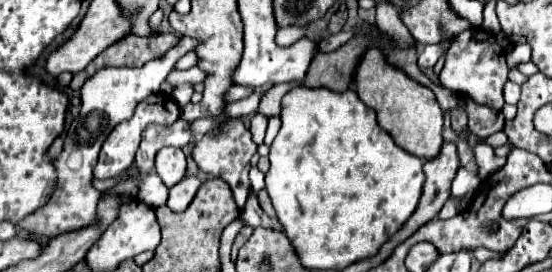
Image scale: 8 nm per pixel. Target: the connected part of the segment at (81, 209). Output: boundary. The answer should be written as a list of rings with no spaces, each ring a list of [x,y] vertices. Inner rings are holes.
[[[183,37],[169,53],[165,53],[161,59],[149,61],[141,69],[129,69],[129,67],[105,67],[97,71],[85,85],[81,87],[81,113],[73,119],[71,127],[67,129],[65,143],[61,155],[53,161],[53,167],[57,169],[57,187],[49,201],[37,211],[25,217],[25,221],[19,221],[17,225],[25,231],[29,231],[35,237],[57,237],[61,233],[85,229],[99,223],[97,217],[97,203],[101,201],[103,193],[93,187],[93,167],[97,163],[99,149],[107,135],[113,131],[113,127],[133,115],[133,109],[137,101],[143,101],[151,93],[159,93],[161,83],[173,69],[179,57],[183,57],[187,51],[193,51],[199,41],[191,37]]]

